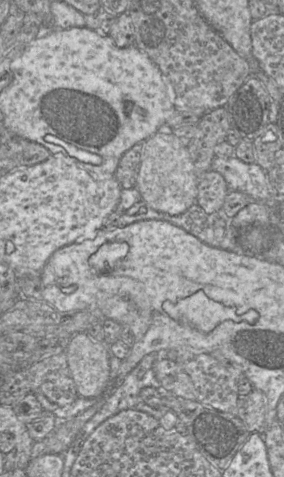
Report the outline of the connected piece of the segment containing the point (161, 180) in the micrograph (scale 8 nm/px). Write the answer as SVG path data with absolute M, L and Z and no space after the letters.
M159 130L142 142L141 162L136 188L142 200L156 211L177 216L197 203L199 176L188 147L170 130Z

